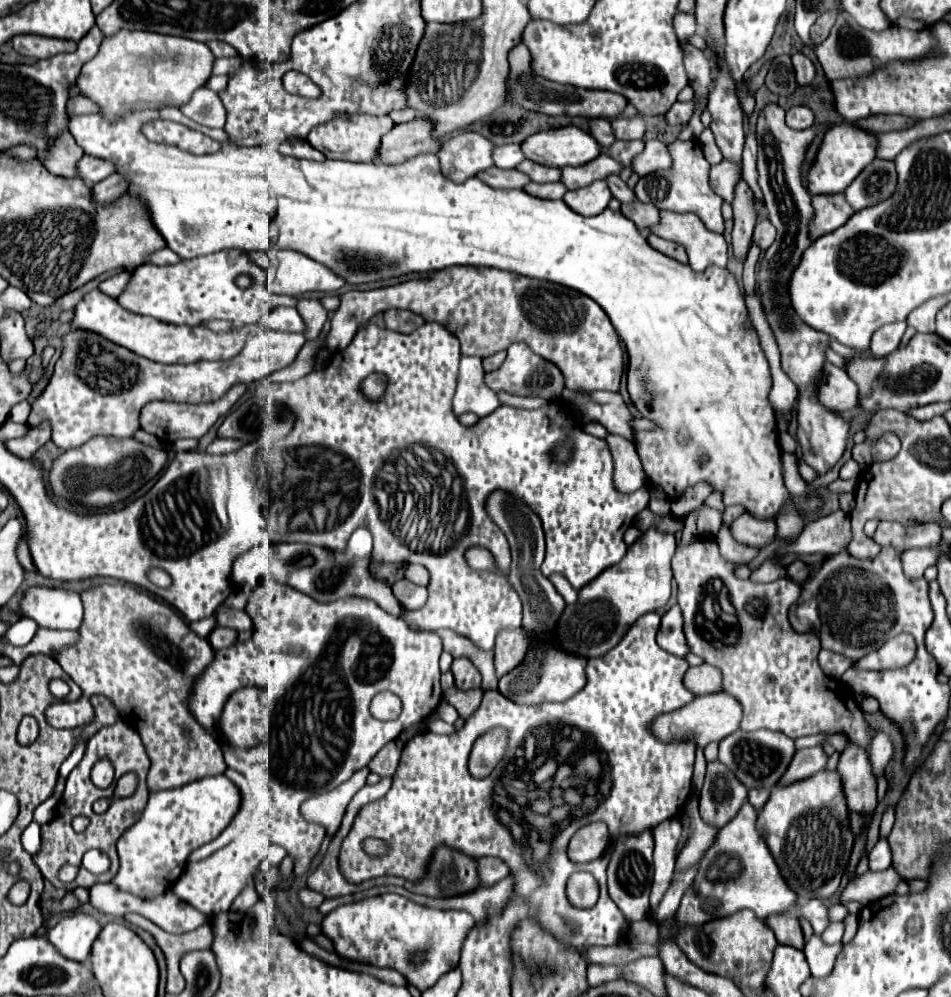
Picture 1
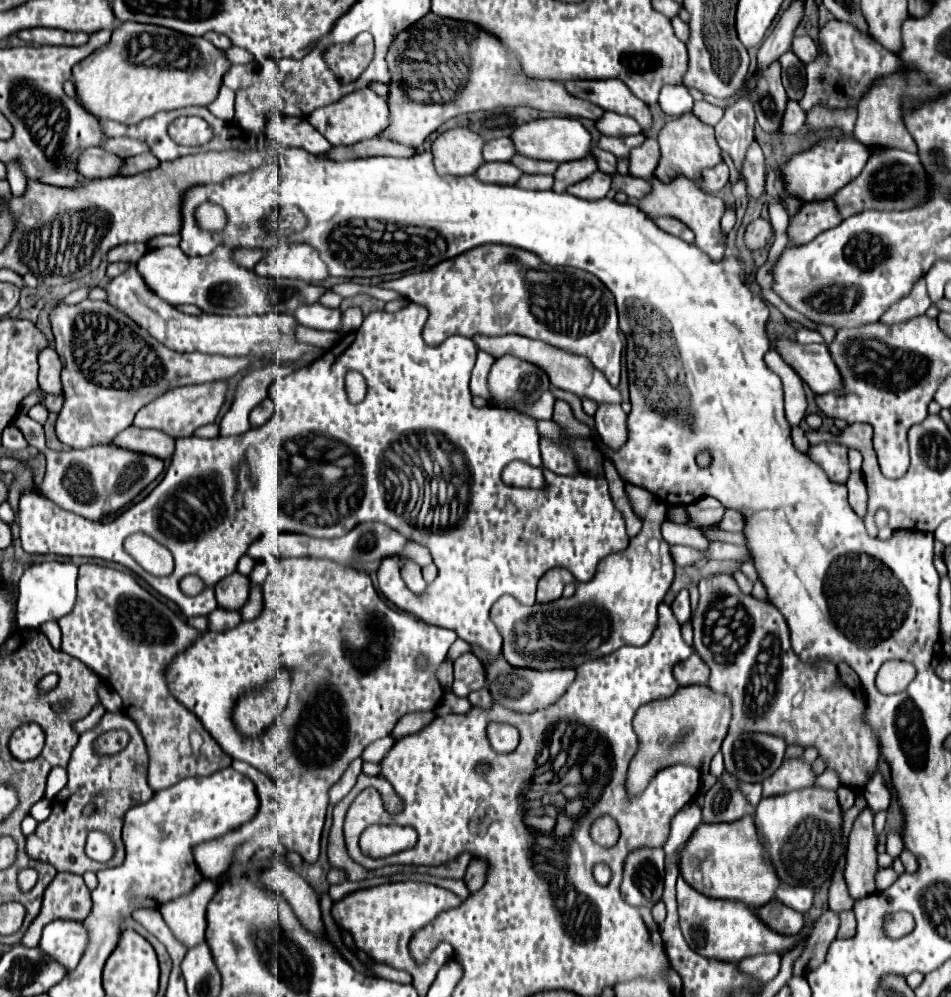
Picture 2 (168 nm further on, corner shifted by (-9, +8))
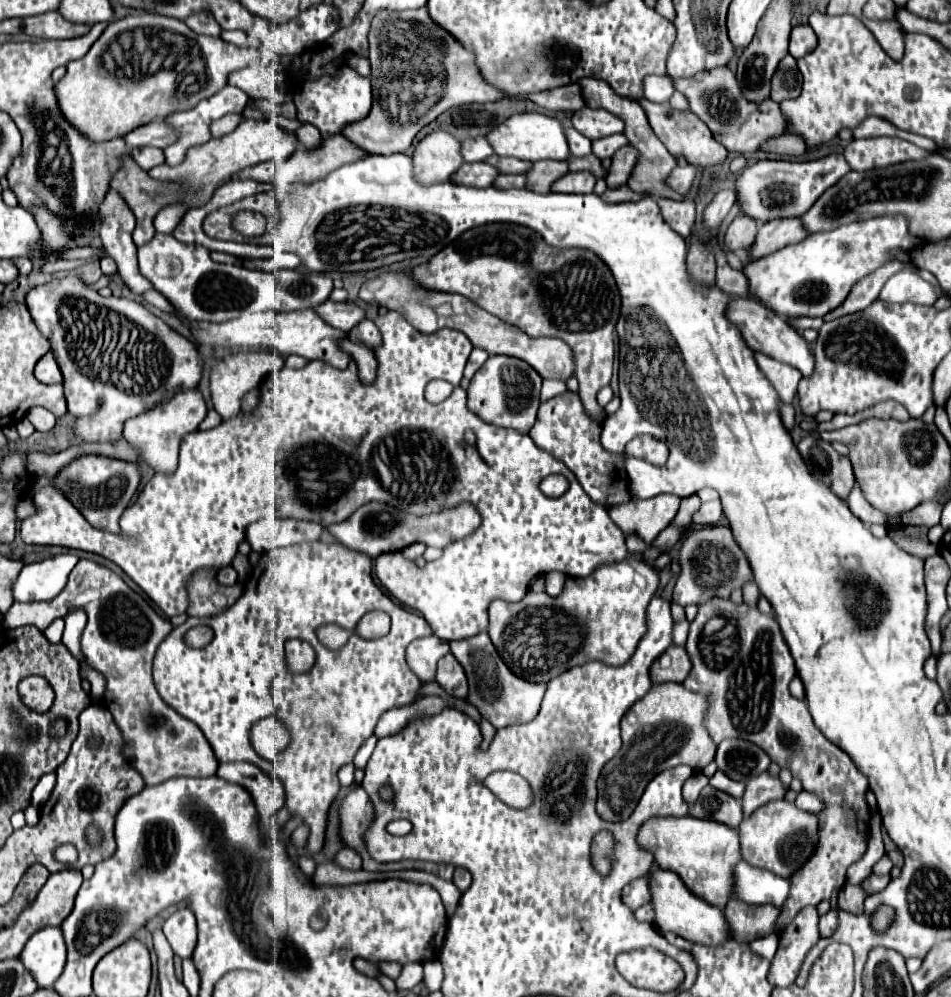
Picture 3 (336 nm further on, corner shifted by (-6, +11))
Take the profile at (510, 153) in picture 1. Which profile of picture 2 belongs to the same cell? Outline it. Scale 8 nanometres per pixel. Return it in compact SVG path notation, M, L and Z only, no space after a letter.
M496 138L484 144L484 160L486 162L508 162L514 156L514 144L510 138Z

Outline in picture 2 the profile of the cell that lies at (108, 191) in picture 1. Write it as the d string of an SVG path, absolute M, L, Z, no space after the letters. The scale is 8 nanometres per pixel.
M150 152L146 154L140 154L140 156L132 156L126 160L126 164L122 166L120 174L122 176L132 176L132 174L140 174L140 172L146 172L146 170L152 170L160 164L160 160L156 160L156 156L152 156Z

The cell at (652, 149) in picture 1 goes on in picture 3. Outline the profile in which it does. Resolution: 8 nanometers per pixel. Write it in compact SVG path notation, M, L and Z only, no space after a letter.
M625 145L613 155L613 163L609 167L609 177L607 177L607 187L619 187L625 185L627 179L631 177L641 153L633 145Z

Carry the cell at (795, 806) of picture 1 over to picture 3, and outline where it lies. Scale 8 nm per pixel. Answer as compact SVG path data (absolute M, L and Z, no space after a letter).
M787 799L769 801L741 821L739 837L741 837L741 853L747 863L789 879L815 853L819 843L819 819L813 813L797 809L797 805Z

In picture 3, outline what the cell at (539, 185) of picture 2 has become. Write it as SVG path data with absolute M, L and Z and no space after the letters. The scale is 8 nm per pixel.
M501 175L501 177L497 177L495 185L497 185L499 189L525 187L525 185L527 185L527 177L525 177L525 175Z

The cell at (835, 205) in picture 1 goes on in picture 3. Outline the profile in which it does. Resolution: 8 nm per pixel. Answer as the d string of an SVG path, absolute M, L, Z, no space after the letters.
M787 217L787 219L773 219L761 225L757 233L757 241L753 243L751 255L755 259L769 255L781 247L793 245L803 241L809 235L809 231L803 227L799 217Z

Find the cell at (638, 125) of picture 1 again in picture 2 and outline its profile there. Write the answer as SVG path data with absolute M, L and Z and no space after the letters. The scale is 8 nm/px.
M604 112L604 116L596 122L596 130L602 136L630 136L640 134L640 126L634 118L622 116L616 112Z

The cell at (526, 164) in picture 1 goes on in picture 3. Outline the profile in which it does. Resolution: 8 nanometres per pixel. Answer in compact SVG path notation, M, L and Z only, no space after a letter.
M491 157L489 161L493 165L497 165L497 169L501 169L501 173L527 173L533 167L531 161L523 161L523 159L515 159L515 157Z

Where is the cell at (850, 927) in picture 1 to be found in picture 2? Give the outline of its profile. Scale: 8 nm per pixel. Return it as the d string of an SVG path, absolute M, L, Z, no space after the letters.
M842 912L840 916L840 928L838 928L838 938L852 938L856 932L856 920L852 912Z

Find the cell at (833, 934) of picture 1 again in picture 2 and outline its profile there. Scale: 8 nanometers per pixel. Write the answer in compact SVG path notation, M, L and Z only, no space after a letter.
M826 910L818 916L810 936L804 942L802 954L796 958L792 966L794 976L806 976L808 972L812 972L812 968L818 968L824 962L828 946L836 938L838 924L840 924L838 914L834 914L832 910Z

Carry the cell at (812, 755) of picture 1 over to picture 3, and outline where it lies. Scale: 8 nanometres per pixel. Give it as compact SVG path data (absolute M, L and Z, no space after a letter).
M769 771L757 775L753 781L747 783L747 791L745 791L743 799L741 799L741 805L745 805L743 807L745 809L745 817L749 817L755 809L765 805L767 801L783 799L787 791L789 791L789 787L783 785L781 779L773 777Z

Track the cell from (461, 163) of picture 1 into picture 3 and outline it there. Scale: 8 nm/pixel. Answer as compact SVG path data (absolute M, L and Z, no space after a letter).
M441 129L423 137L413 153L417 181L427 185L451 179L463 163L461 141Z

